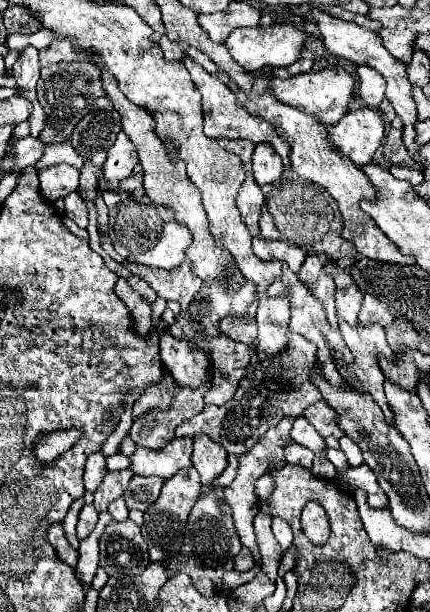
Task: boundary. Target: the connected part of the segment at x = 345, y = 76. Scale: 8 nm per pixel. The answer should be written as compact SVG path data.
M321 69L321 71L307 71L307 73L299 73L299 75L293 75L289 79L277 79L277 77L257 77L255 85L253 85L253 91L251 93L257 93L257 95L263 95L265 91L271 91L281 103L285 105L291 105L303 113L309 113L309 115L317 115L321 123L325 125L335 125L345 113L347 113L347 107L353 99L353 93L355 93L355 79L351 73L347 73L345 69Z

